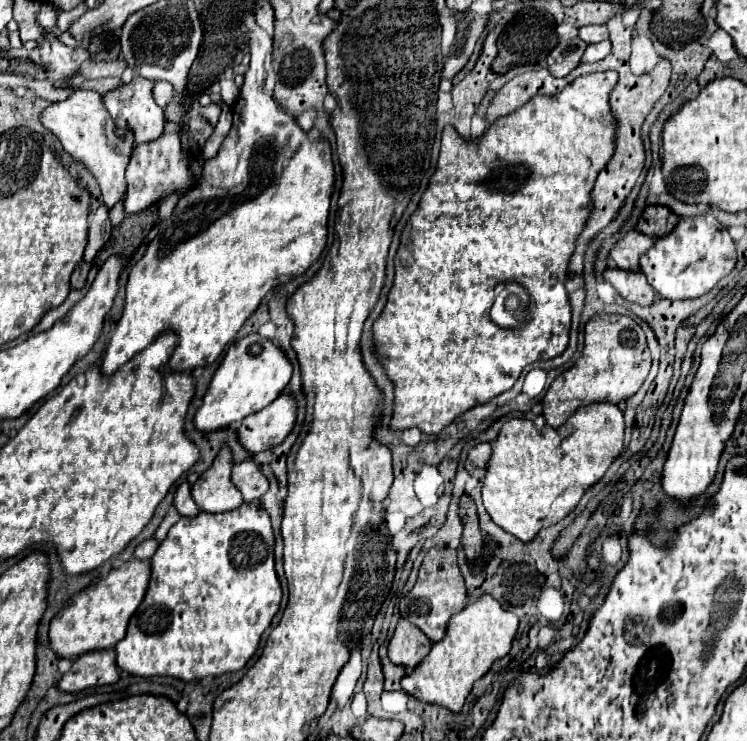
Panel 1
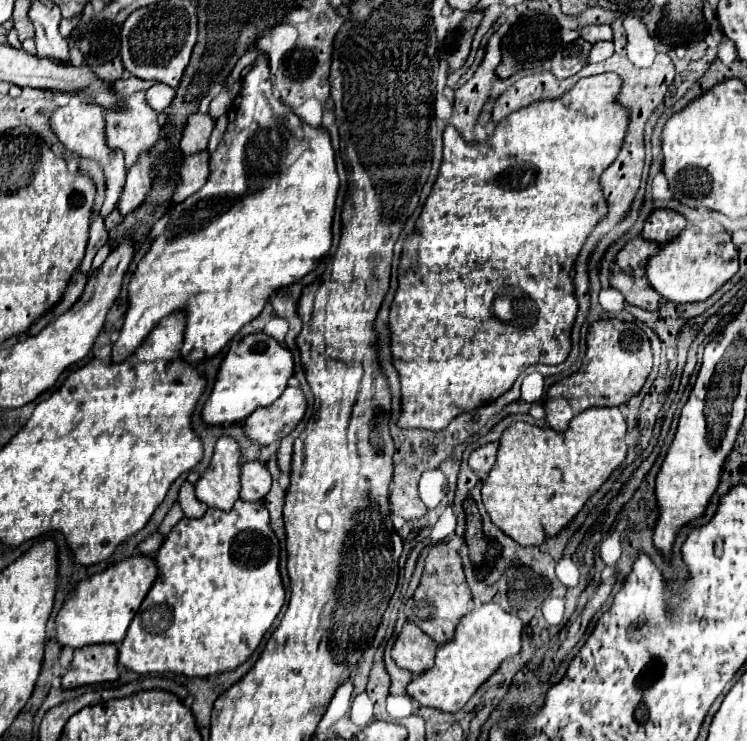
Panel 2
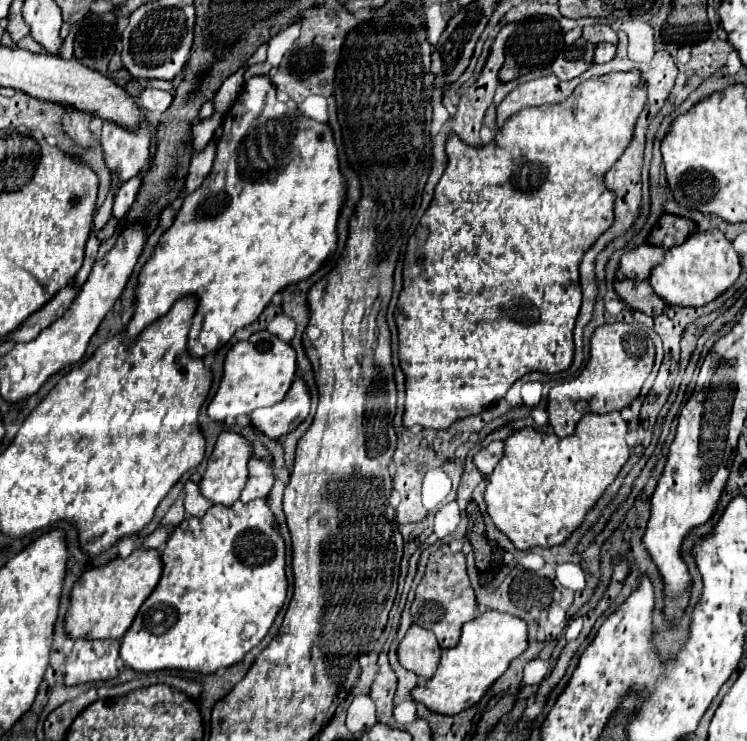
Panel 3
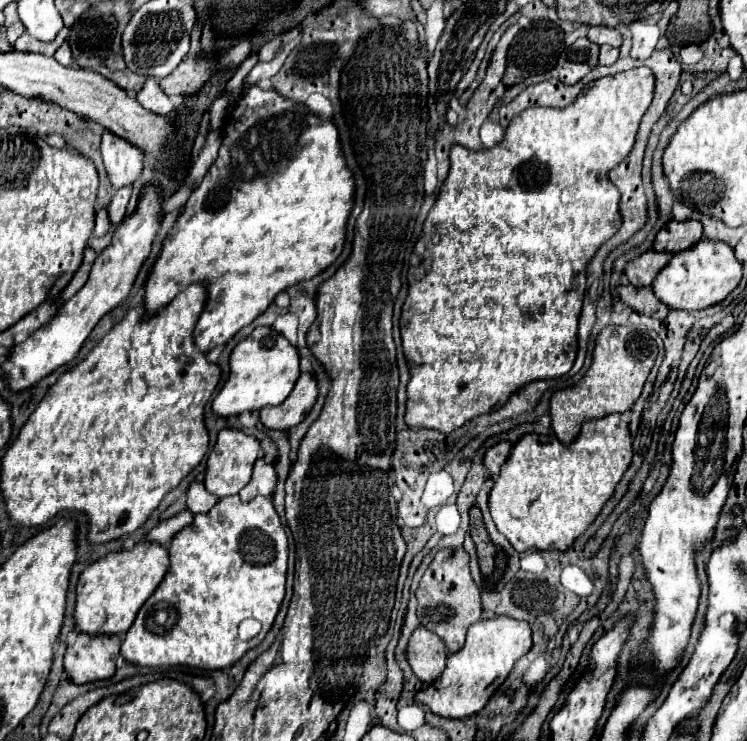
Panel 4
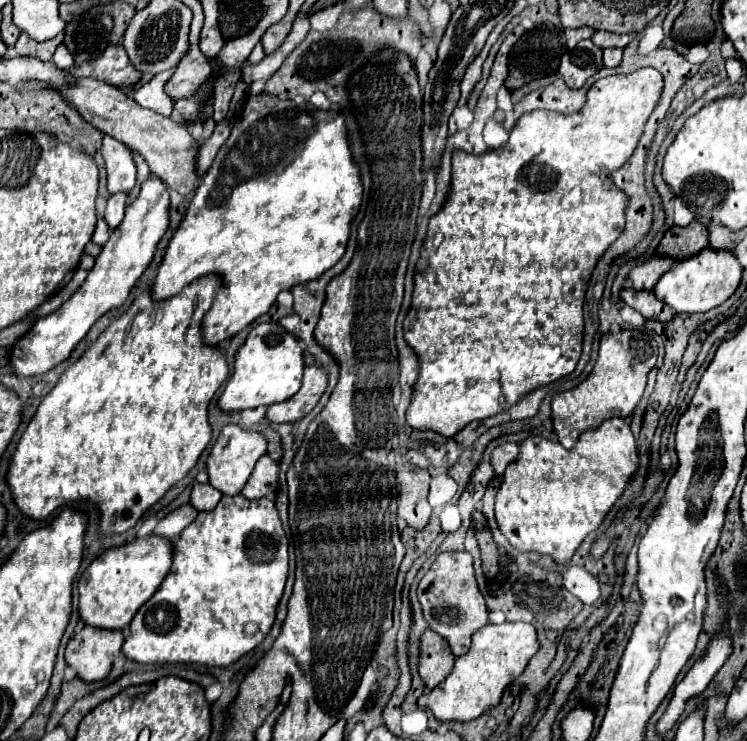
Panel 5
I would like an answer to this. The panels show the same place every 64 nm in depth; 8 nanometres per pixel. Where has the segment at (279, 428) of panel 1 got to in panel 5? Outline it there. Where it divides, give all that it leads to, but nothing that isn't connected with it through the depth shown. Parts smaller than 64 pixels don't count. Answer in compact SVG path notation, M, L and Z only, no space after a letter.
M308 366L304 370L304 384L300 392L292 396L292 400L284 400L284 404L272 404L266 408L266 420L270 424L284 424L284 422L298 422L302 420L320 400L322 392L326 390L328 374L320 366Z

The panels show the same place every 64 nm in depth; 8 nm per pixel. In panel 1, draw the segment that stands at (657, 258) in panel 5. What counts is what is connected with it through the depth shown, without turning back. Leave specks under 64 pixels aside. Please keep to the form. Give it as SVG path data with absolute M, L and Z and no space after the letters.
M630 230L612 250L610 250L610 258L614 260L614 264L622 270L638 270L638 262L640 262L640 254L644 254L652 244L650 236L644 236L636 230Z

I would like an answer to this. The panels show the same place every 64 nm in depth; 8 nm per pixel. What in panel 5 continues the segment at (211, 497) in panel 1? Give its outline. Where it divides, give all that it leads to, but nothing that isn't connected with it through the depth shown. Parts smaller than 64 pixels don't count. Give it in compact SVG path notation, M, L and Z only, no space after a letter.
M230 424L230 426L224 426L216 444L212 446L210 450L210 456L206 460L206 468L208 468L208 484L212 488L216 488L218 492L222 494L238 494L246 480L250 478L252 474L252 468L256 464L256 460L260 456L266 454L266 438L258 432L246 432L242 430L240 426L236 424Z

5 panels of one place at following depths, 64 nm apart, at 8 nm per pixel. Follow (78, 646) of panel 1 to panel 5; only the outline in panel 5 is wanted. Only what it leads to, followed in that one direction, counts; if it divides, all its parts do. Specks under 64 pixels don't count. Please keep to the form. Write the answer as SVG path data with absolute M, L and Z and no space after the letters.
M146 536L146 538L138 538L130 544L124 544L120 548L110 548L106 550L102 556L98 556L80 576L78 582L78 614L80 620L86 626L92 628L102 628L102 630L126 630L134 618L134 614L138 612L138 608L150 600L150 596L158 590L158 586L162 584L162 580L166 578L166 574L170 572L170 564L172 564L172 544L170 540L160 540L158 536Z

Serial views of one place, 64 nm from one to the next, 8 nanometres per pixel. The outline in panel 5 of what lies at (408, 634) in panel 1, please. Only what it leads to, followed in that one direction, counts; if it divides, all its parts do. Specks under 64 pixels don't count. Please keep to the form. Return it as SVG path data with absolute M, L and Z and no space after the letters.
M424 630L420 636L418 672L426 688L434 688L434 684L440 684L440 680L448 676L452 670L452 660L454 654L448 652L448 642L442 636L436 636L436 632Z

